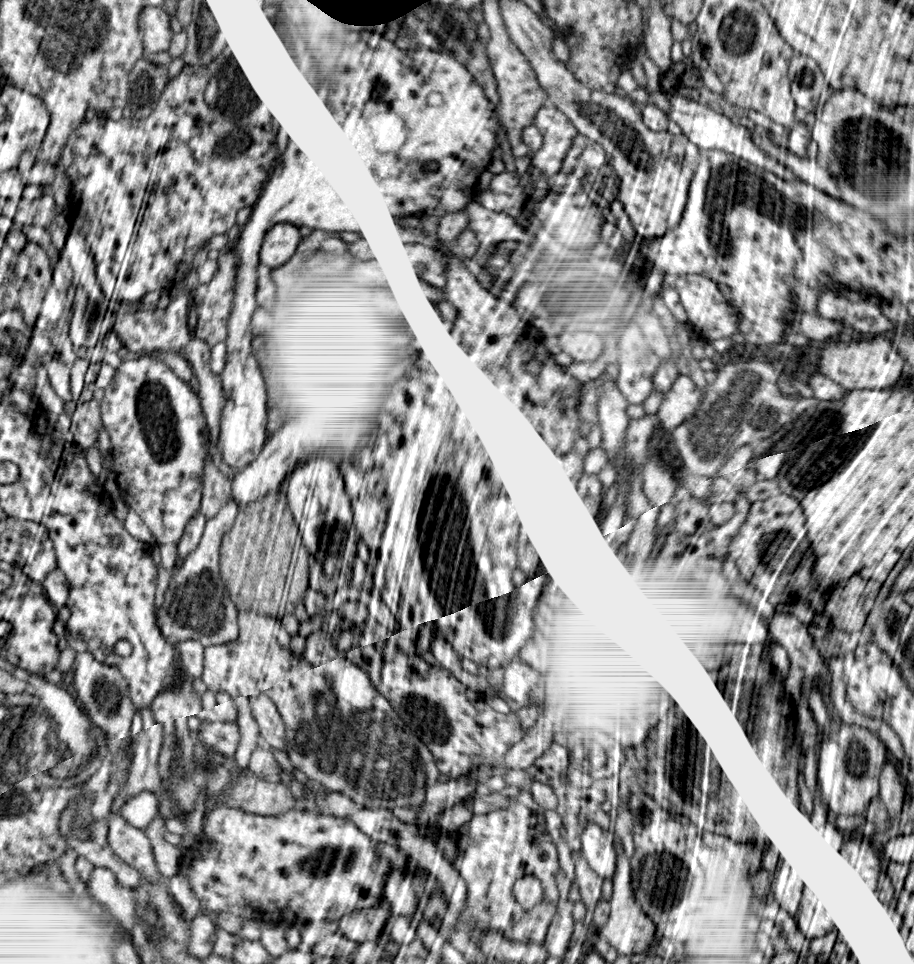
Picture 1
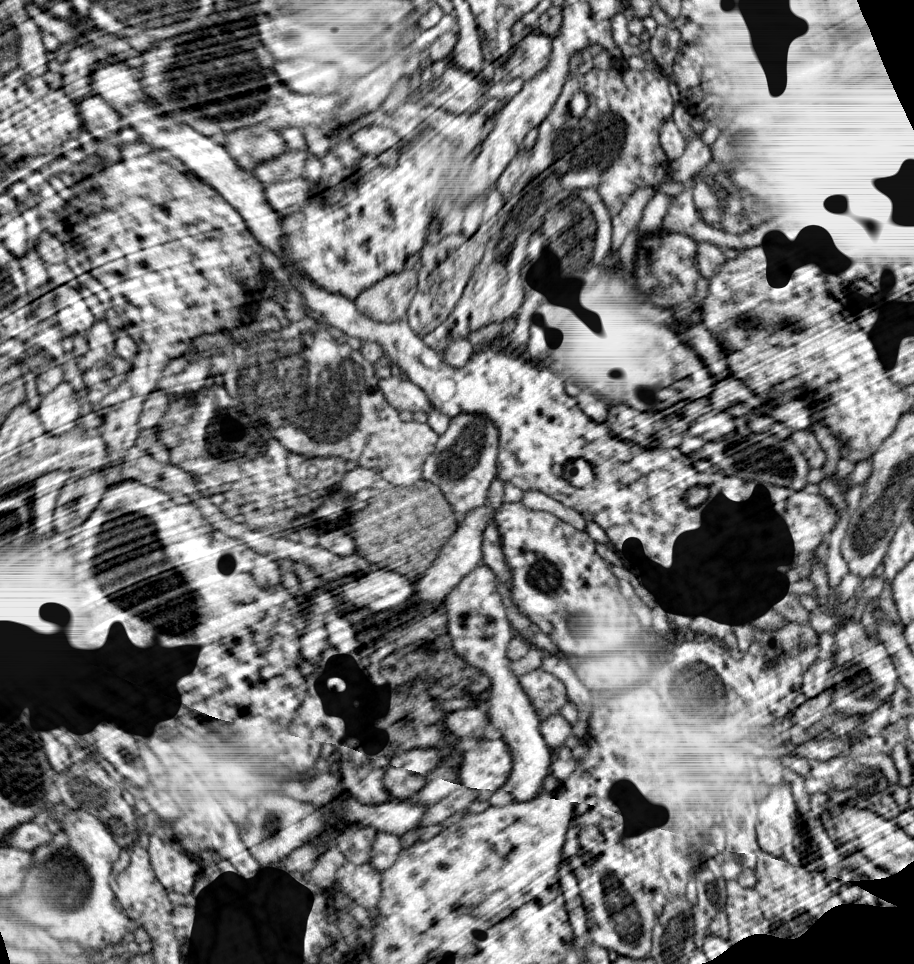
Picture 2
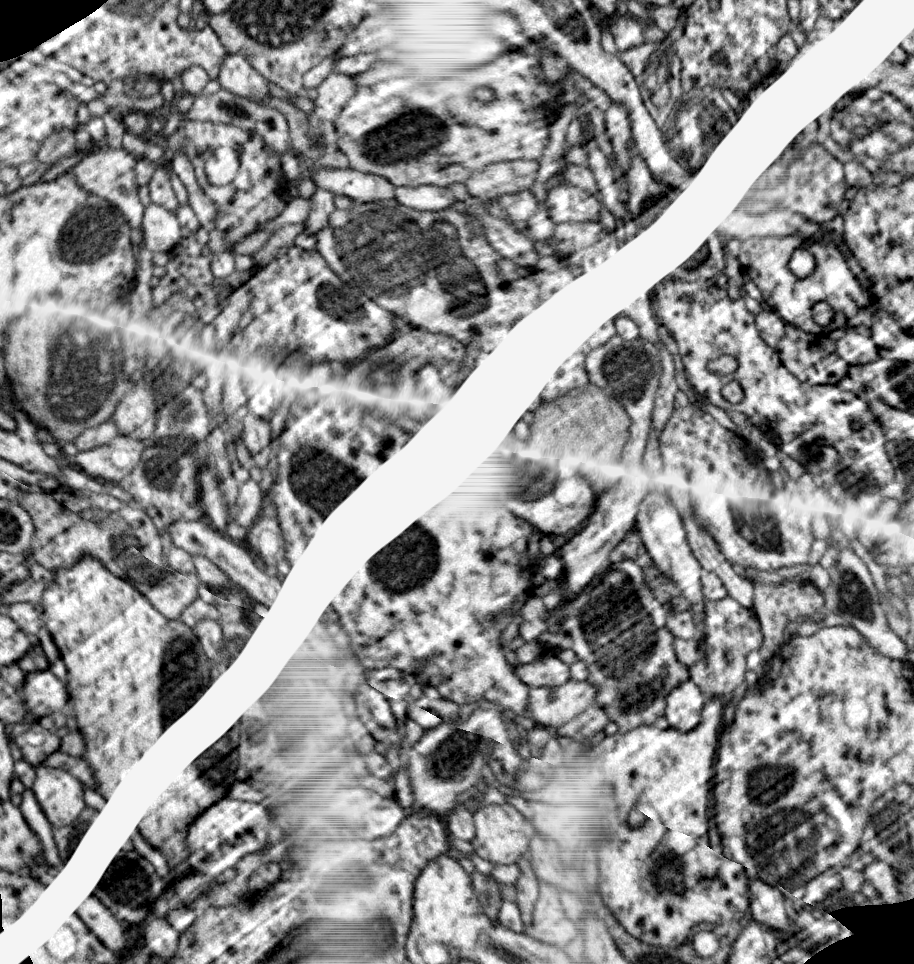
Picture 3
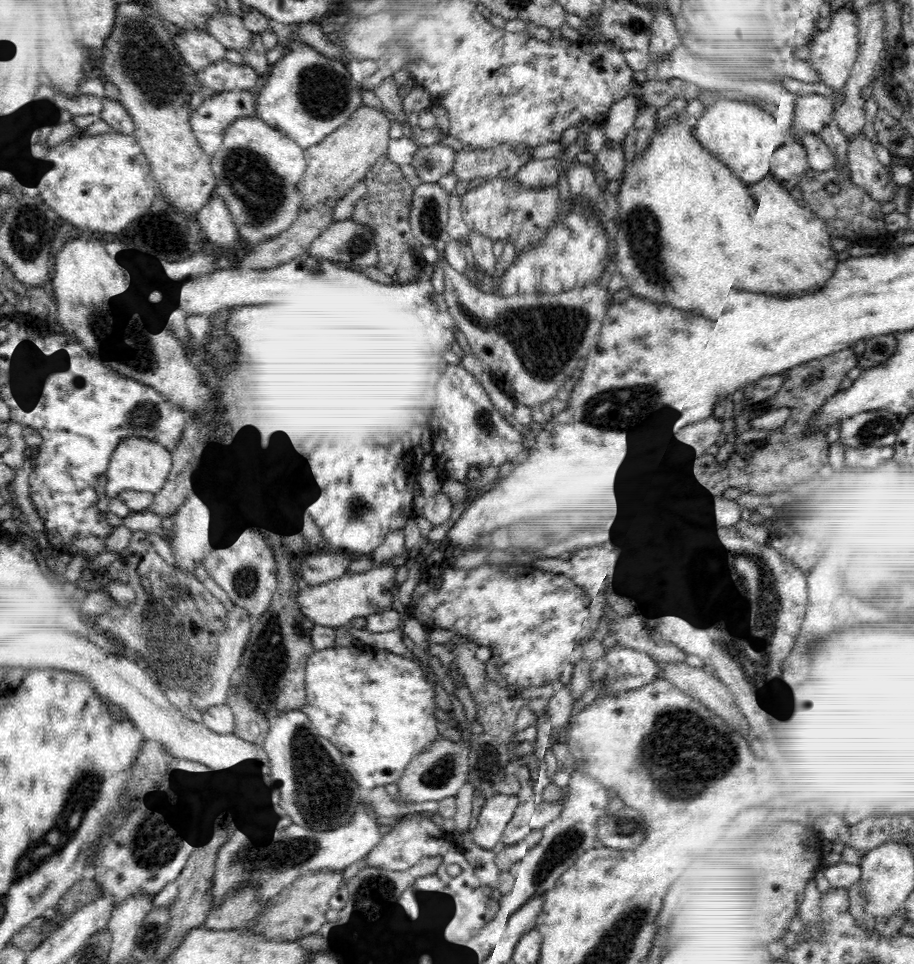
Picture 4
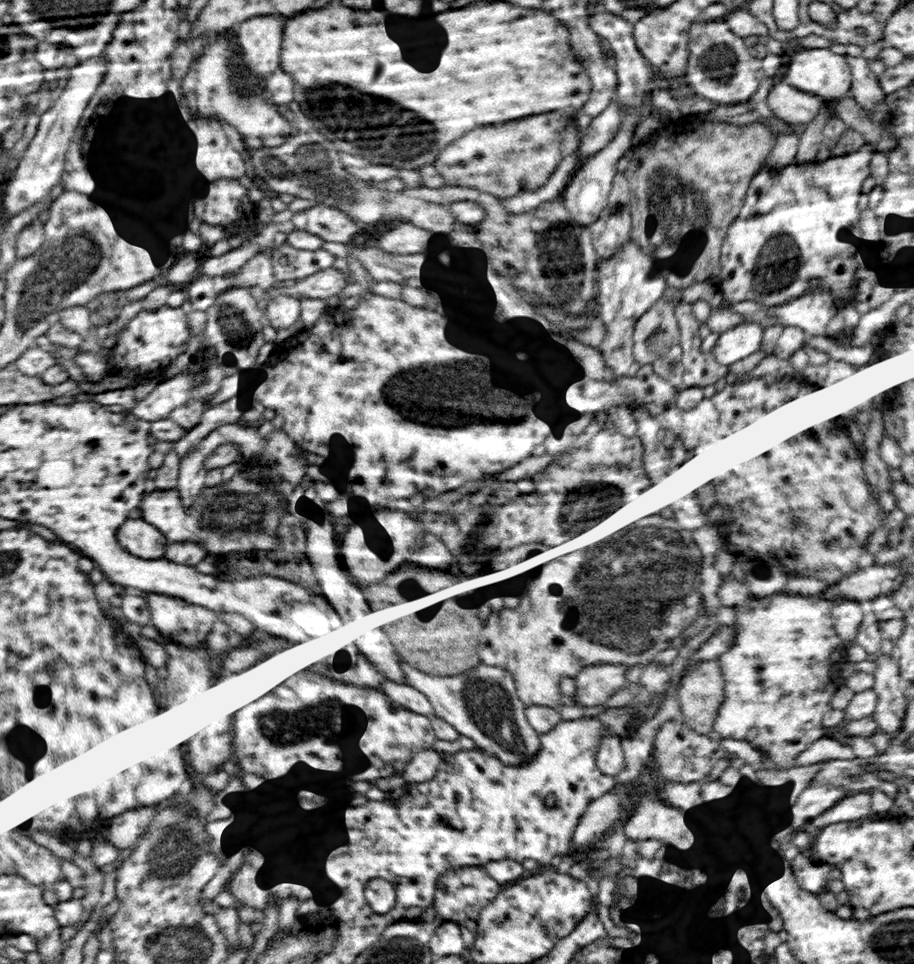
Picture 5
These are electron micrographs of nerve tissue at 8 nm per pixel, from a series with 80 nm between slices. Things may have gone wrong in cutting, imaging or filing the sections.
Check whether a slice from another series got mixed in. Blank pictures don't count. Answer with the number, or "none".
4

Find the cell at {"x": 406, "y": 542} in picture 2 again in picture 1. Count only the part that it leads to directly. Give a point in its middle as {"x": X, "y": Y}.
{"x": 265, "y": 535}

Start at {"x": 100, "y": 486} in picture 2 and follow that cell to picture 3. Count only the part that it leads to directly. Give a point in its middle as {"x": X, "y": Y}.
{"x": 257, "y": 434}

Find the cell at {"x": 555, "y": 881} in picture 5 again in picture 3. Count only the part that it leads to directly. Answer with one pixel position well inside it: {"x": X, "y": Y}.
{"x": 767, "y": 261}

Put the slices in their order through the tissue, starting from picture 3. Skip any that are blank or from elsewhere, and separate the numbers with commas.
3, 1, 5, 2

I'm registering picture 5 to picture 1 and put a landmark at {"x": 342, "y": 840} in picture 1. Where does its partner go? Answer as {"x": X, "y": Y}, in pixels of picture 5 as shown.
{"x": 748, "y": 612}

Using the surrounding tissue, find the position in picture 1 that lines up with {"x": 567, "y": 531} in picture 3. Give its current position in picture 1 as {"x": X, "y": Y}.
{"x": 328, "y": 457}

